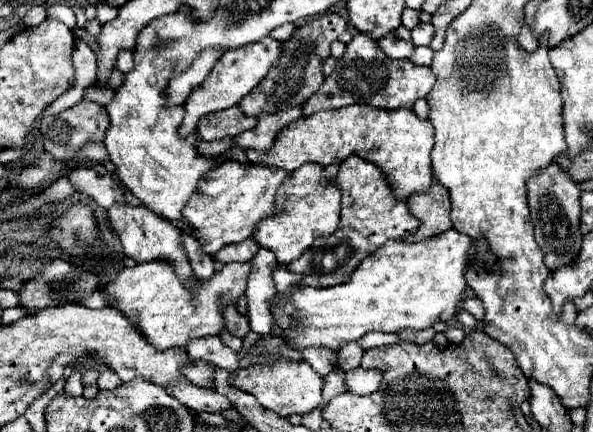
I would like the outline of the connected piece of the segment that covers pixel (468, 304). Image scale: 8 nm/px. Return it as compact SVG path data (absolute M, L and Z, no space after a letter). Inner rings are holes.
M472 296L472 298L464 298L464 300L460 302L460 308L466 310L466 312L470 312L476 320L482 320L482 316L484 316L482 302L480 302L476 296Z

